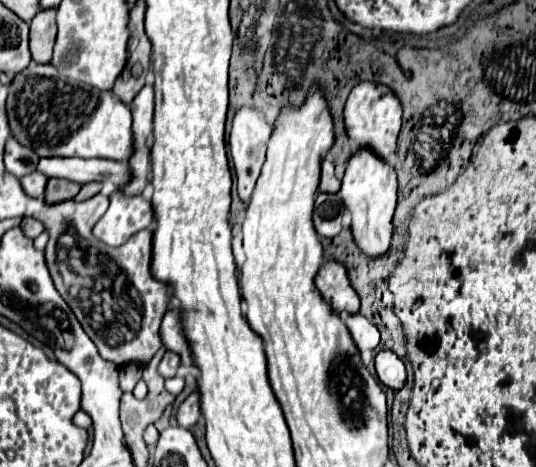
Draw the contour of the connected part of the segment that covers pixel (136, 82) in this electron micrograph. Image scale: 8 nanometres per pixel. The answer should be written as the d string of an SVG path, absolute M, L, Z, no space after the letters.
M131 17L131 21L129 21L129 25L135 29L133 29L129 45L127 45L127 65L113 87L113 93L125 105L129 105L135 99L135 95L141 91L141 87L145 85L145 77L149 73L149 57L151 57L149 39L145 37L143 29L139 25L135 25L139 21L133 21L133 19L139 19L139 17Z

